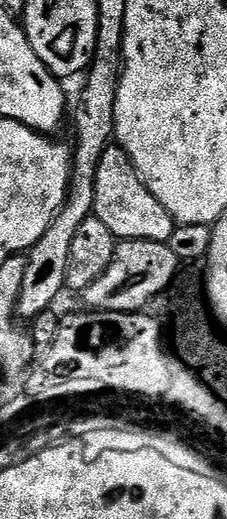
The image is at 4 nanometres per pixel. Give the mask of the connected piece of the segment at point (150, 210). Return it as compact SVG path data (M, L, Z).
M110 146L102 154L98 162L98 174L94 178L94 215L102 220L103 225L110 230L117 241L141 240L142 242L162 242L167 244L170 234L174 234L176 221L150 194L146 182L138 174L134 162L118 146Z

